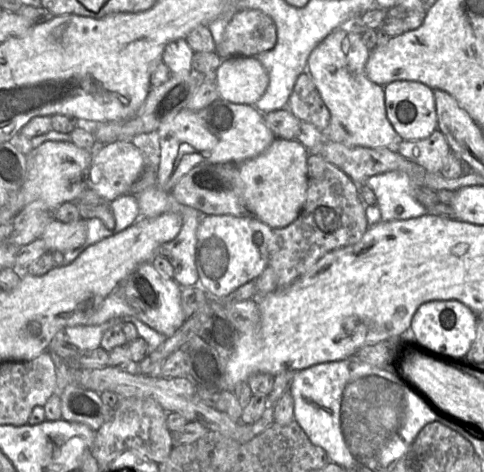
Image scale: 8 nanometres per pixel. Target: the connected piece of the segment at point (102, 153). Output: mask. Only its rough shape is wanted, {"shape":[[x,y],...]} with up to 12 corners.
{"shape":[[131,141],[99,145],[87,188],[111,202],[144,169]]}

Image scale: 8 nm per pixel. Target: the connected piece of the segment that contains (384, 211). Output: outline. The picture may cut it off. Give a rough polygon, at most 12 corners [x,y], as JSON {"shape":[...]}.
{"shape":[[400,171],[369,177],[380,221],[419,218],[414,180]]}

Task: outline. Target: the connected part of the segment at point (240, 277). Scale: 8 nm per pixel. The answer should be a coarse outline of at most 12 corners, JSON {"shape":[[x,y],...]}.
{"shape":[[204,215],[199,286],[223,298],[268,266],[272,230],[253,216]]}

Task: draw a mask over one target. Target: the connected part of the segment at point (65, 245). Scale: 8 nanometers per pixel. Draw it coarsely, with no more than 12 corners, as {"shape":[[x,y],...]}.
{"shape":[[53,217],[41,235],[48,252],[61,253],[85,242],[82,218]]}

